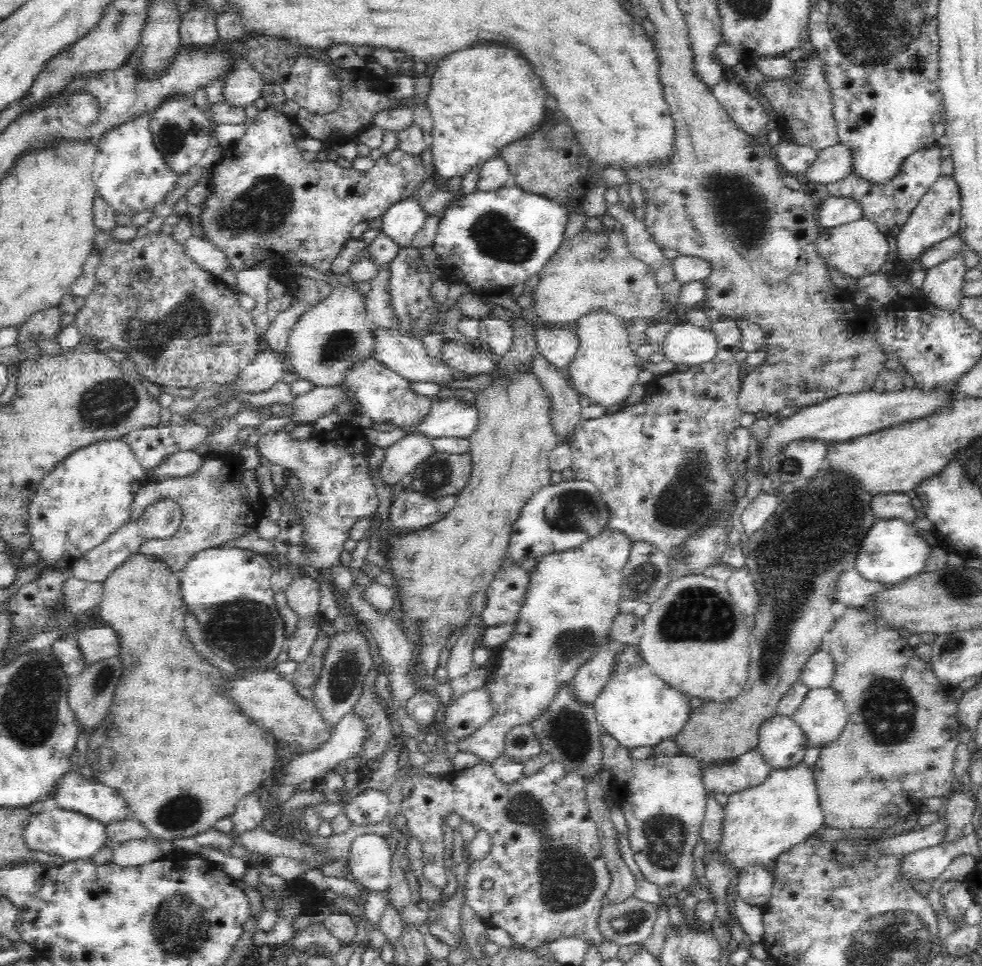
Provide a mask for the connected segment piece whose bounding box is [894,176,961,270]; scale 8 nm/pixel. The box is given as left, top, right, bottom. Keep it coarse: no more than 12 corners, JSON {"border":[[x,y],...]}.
{"border":[[940,176],[895,240],[895,268],[960,228],[960,190]]}

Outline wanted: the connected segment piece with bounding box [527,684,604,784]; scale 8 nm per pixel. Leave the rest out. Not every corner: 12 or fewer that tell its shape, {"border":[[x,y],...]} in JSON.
{"border":[[560,684],[527,724],[541,752],[590,783],[603,768],[593,704]]}

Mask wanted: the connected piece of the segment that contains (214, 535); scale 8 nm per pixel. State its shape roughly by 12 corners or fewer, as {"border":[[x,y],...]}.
{"border":[[211,452],[192,476],[143,485],[132,519],[164,499],[172,536],[139,554],[182,570],[197,552],[254,530],[256,469]]}

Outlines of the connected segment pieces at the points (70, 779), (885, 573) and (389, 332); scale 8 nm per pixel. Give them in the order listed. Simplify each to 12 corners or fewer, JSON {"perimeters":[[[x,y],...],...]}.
{"perimeters":[[[70,772],[57,806],[112,824],[132,818],[121,793]],[[900,517],[868,530],[854,566],[892,586],[920,574],[931,533]],[[374,327],[372,356],[410,382],[457,376],[420,339]]]}

